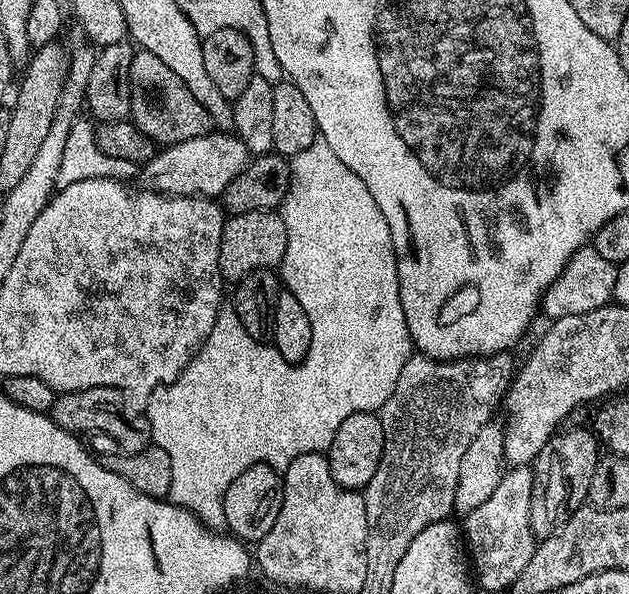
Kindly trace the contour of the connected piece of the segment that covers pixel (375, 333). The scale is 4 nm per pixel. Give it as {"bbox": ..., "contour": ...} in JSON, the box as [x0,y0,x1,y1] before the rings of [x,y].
{"bbox":[144,139,412,531],"contour":[[[318,139],[313,145],[307,147],[304,151],[300,151],[290,161],[290,189],[286,192],[286,198],[282,200],[280,212],[284,219],[284,227],[288,231],[288,247],[284,251],[284,259],[280,266],[280,281],[283,286],[292,294],[296,295],[296,299],[300,303],[300,307],[304,307],[304,312],[308,315],[308,323],[312,323],[312,343],[308,355],[303,361],[293,362],[286,361],[284,355],[280,355],[280,351],[275,349],[273,344],[265,341],[257,341],[252,339],[252,335],[248,335],[248,331],[244,331],[244,326],[240,324],[240,319],[236,319],[233,308],[223,307],[218,310],[218,318],[212,327],[212,331],[202,340],[202,346],[197,353],[191,357],[190,362],[186,364],[186,369],[179,375],[177,379],[171,381],[168,385],[161,385],[156,392],[150,397],[144,410],[144,415],[150,424],[150,440],[153,444],[159,445],[164,451],[168,451],[168,459],[172,459],[172,487],[170,488],[169,500],[175,505],[179,505],[181,509],[189,509],[190,512],[198,516],[198,520],[208,528],[215,531],[226,529],[226,520],[224,519],[224,495],[228,491],[230,484],[236,479],[236,475],[244,475],[244,471],[248,471],[248,467],[253,465],[271,465],[272,468],[284,471],[292,463],[292,459],[300,459],[300,455],[308,455],[309,453],[326,453],[330,448],[332,439],[336,439],[336,431],[340,428],[340,423],[344,423],[344,419],[348,419],[348,415],[356,415],[357,413],[373,413],[381,410],[382,404],[386,402],[392,395],[392,391],[396,391],[396,379],[400,379],[400,371],[404,371],[404,363],[412,356],[412,342],[410,332],[408,331],[408,323],[404,319],[404,311],[400,303],[400,283],[398,282],[398,257],[394,254],[394,244],[392,243],[392,235],[388,223],[384,223],[384,215],[380,215],[380,207],[376,207],[376,199],[372,199],[372,191],[368,191],[368,187],[364,187],[364,179],[360,179],[360,175],[356,175],[352,171],[348,171],[348,167],[344,167],[344,163],[340,163],[340,159],[336,159],[336,151],[332,151],[332,147],[328,147],[326,142]]]}

